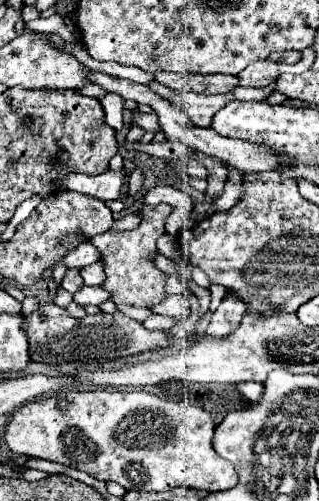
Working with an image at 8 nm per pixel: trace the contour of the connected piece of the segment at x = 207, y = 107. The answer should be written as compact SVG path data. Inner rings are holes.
M182 93L178 105L198 127L210 127L212 117L226 105L234 101L232 93L226 95L202 95L202 93Z

